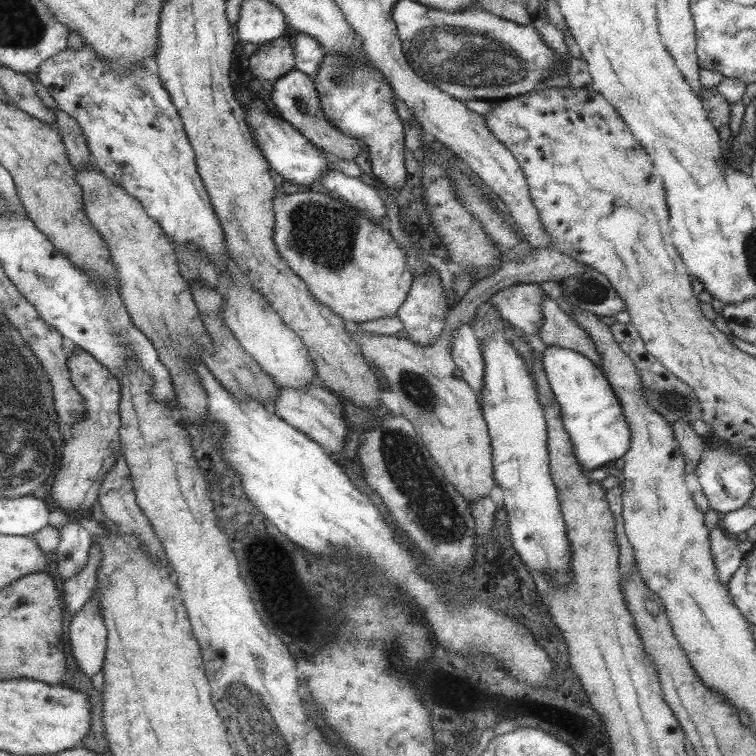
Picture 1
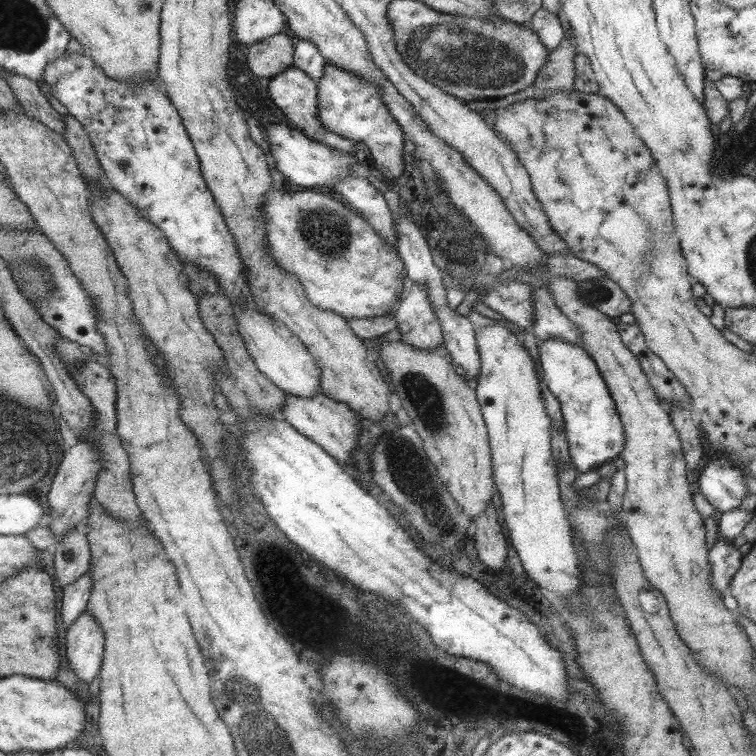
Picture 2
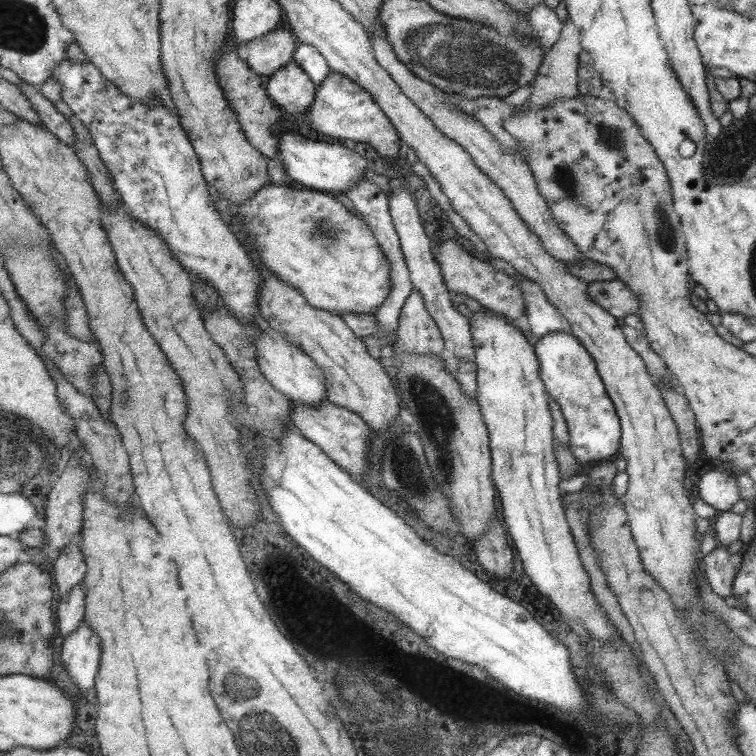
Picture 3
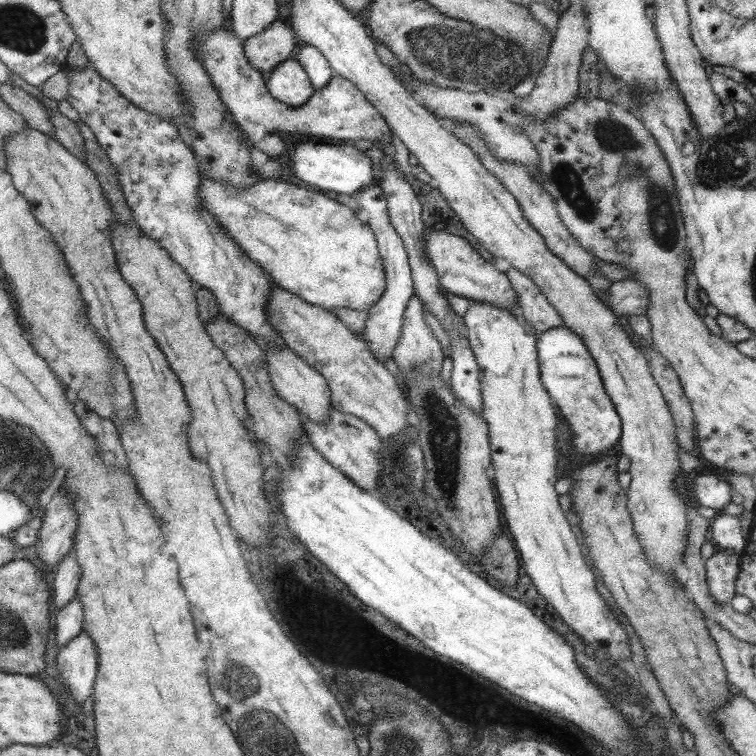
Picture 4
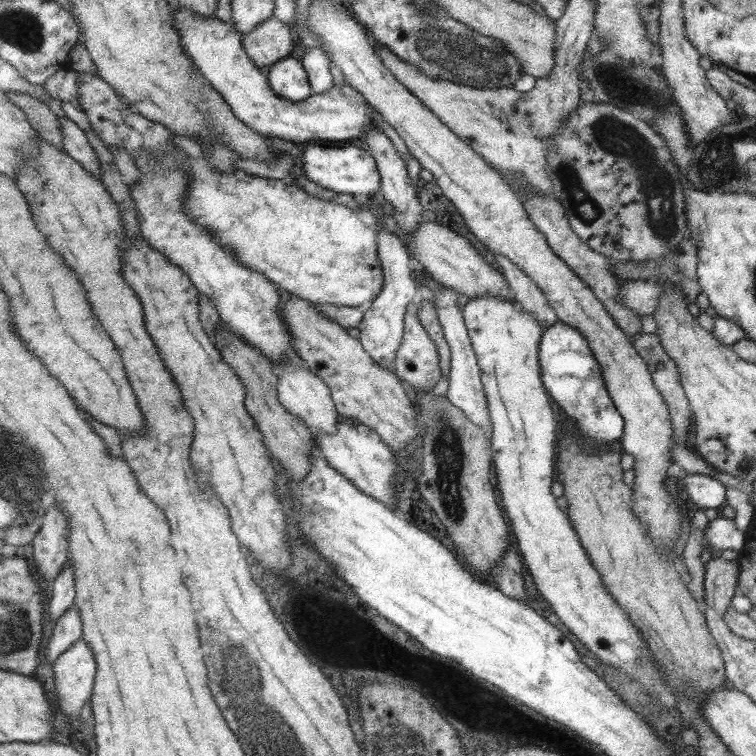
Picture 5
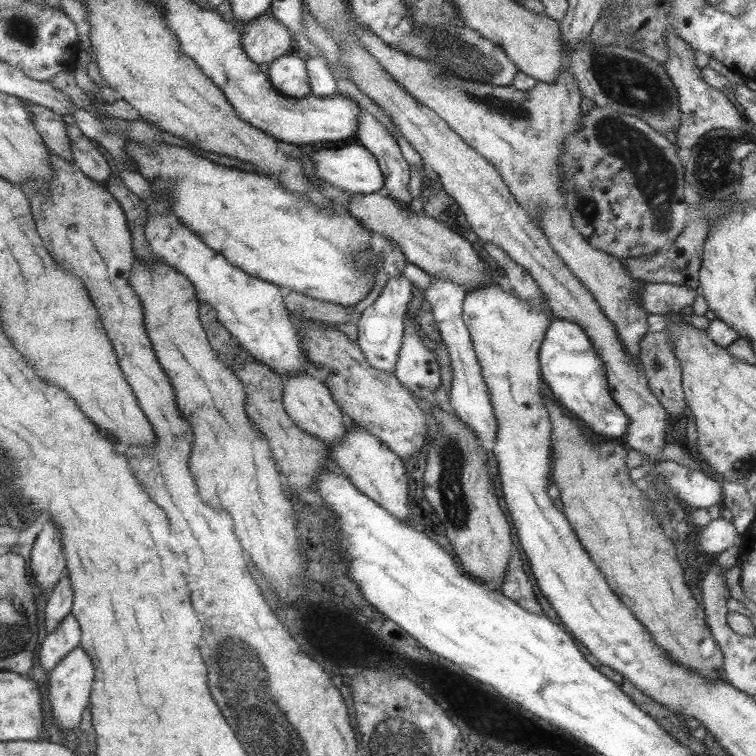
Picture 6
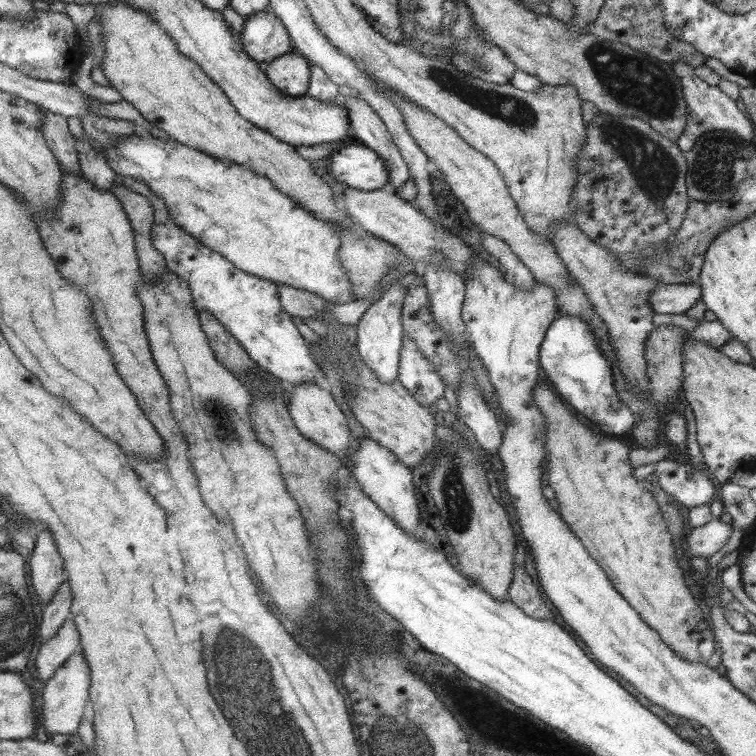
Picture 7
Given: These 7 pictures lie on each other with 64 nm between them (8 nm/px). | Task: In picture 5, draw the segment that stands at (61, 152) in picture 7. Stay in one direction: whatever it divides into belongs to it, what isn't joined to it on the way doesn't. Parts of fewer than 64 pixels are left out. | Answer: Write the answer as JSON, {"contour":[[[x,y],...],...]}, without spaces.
{"contour":[[[4,92],[4,94],[7,98],[10,98],[12,104],[18,106],[26,114],[29,124],[41,139],[51,146],[63,148],[58,117],[51,112],[46,104],[22,94],[22,92]]]}

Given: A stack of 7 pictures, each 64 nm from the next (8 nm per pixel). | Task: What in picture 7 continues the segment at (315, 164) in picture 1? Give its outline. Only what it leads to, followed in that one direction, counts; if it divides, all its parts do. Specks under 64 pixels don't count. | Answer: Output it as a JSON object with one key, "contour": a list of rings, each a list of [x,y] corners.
{"contour":[[[351,144],[339,148],[332,152],[327,164],[328,173],[347,187],[367,192],[387,188],[390,182],[383,158],[365,145]]]}

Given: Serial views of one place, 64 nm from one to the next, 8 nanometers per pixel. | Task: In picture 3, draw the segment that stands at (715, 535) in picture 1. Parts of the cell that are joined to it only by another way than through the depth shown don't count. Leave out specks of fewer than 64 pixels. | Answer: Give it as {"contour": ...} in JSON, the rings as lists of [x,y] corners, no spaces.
{"contour":[[[719,544],[703,558],[708,585],[715,595],[731,602],[732,585],[742,563],[742,554],[730,553]]]}

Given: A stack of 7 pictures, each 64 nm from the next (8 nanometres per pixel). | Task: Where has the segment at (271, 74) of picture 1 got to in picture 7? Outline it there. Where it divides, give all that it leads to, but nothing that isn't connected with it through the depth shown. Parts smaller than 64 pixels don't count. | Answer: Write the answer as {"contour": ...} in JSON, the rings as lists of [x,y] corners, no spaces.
{"contour":[[[255,12],[254,15],[244,18],[245,23],[242,25],[242,30],[238,33],[238,40],[241,42],[242,48],[247,52],[253,60],[258,62],[270,63],[278,56],[285,55],[289,50],[289,38],[287,32],[283,28],[283,23],[271,12]]]}

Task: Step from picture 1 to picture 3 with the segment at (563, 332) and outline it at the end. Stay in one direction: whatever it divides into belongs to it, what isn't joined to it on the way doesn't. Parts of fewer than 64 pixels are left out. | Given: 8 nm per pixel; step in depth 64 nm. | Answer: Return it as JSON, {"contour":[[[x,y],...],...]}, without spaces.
{"contour":[[[515,279],[519,284],[519,290],[523,294],[523,304],[525,304],[524,320],[529,326],[531,334],[538,339],[547,333],[571,332],[571,326],[558,309],[547,300],[542,287],[534,281],[525,279]]]}

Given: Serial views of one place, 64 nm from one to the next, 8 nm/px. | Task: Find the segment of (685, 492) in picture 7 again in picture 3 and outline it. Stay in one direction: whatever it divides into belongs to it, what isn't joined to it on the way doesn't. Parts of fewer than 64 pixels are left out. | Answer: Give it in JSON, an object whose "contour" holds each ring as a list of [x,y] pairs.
{"contour":[[[715,468],[699,477],[697,488],[697,496],[714,510],[729,511],[739,500],[735,480],[723,472],[715,472]]]}

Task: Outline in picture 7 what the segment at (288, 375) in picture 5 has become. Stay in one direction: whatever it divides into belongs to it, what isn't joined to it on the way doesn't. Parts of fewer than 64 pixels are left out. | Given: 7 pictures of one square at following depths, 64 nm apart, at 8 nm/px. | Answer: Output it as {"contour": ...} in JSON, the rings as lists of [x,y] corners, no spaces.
{"contour":[[[299,384],[289,389],[286,408],[289,409],[291,420],[307,440],[317,444],[319,448],[334,453],[335,456],[345,456],[350,444],[351,433],[347,427],[345,416],[331,399],[329,391],[315,384]]]}

